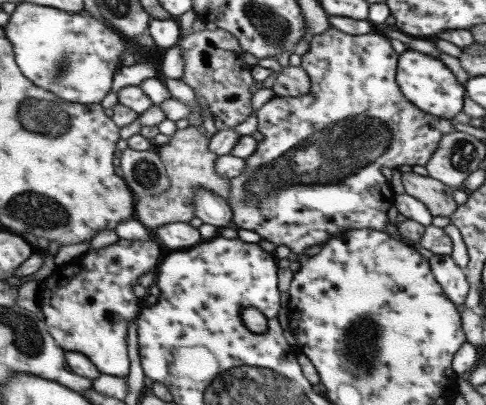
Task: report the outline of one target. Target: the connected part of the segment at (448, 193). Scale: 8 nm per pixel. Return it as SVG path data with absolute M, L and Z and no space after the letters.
M412 171L401 173L404 192L426 206L432 216L447 216L457 207L452 199L456 187L440 182L431 176L421 176Z

